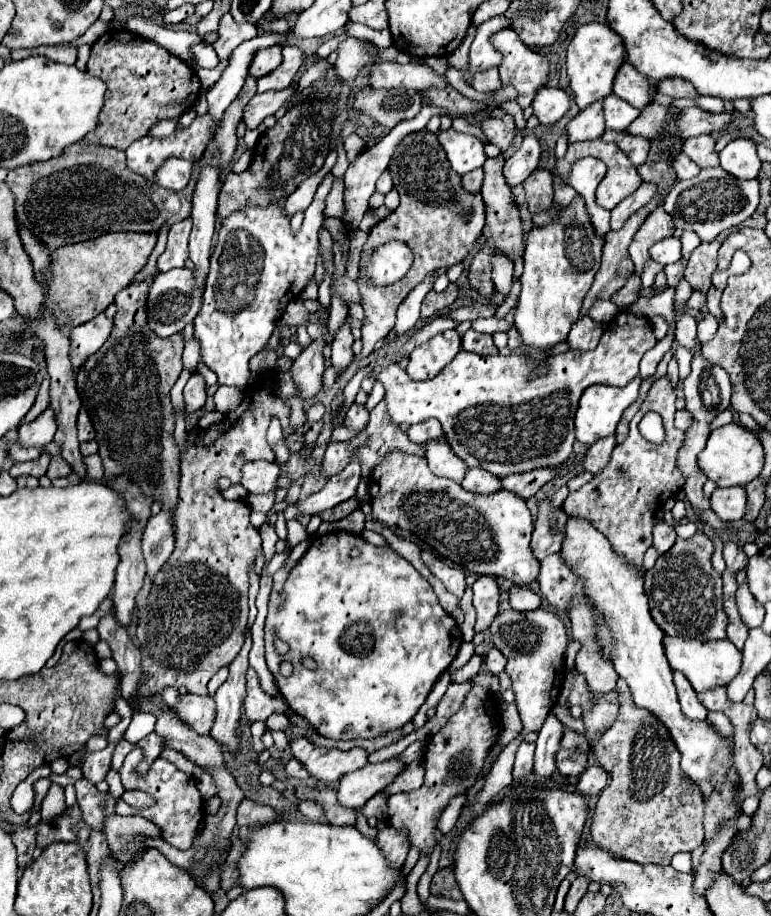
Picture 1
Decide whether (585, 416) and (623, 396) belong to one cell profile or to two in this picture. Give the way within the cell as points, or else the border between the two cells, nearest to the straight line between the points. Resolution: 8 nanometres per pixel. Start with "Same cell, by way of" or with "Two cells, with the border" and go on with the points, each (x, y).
Same cell, by way of (602, 411)

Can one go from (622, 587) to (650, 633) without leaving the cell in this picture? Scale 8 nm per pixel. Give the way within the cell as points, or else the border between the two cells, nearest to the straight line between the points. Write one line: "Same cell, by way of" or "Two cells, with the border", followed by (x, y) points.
Same cell, by way of (637, 610)

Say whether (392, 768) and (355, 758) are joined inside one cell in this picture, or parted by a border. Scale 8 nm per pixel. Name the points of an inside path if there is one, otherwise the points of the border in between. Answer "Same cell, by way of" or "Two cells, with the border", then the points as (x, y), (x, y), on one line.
Two cells, with the border (335, 784), (339, 782), (339, 780), (342, 777), (344, 777), (344, 775), (347, 775), (352, 771), (357, 771), (362, 767), (365, 767), (369, 762)

